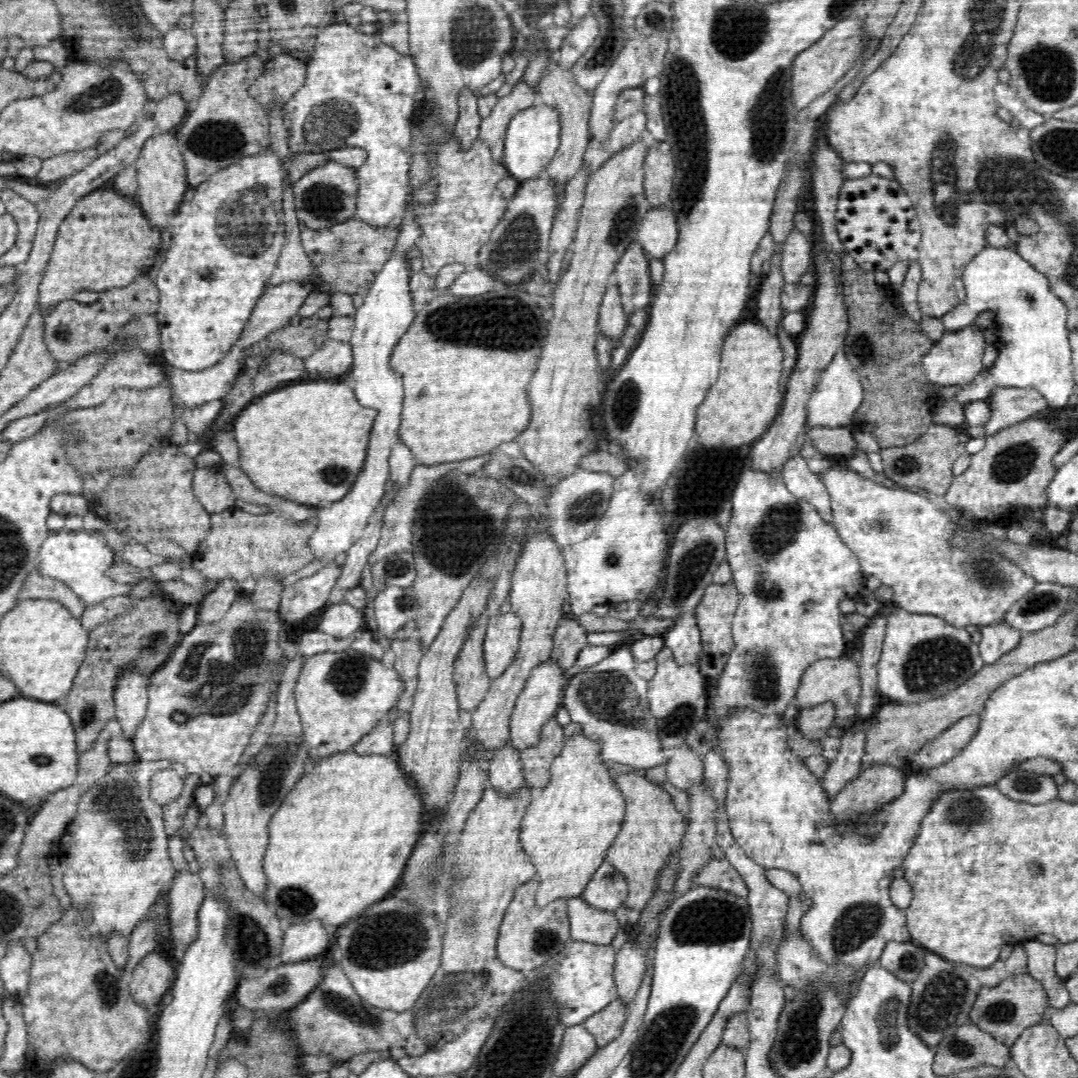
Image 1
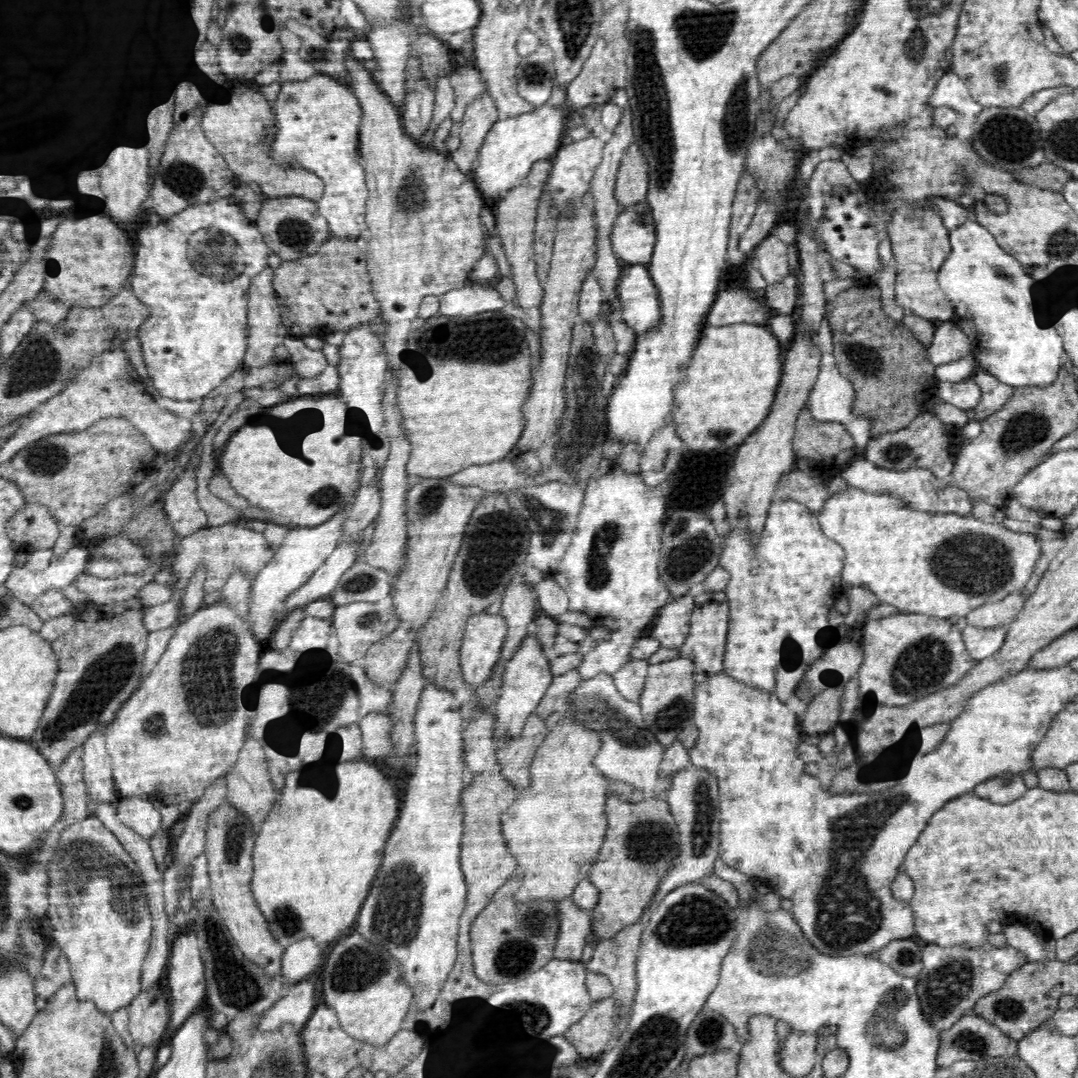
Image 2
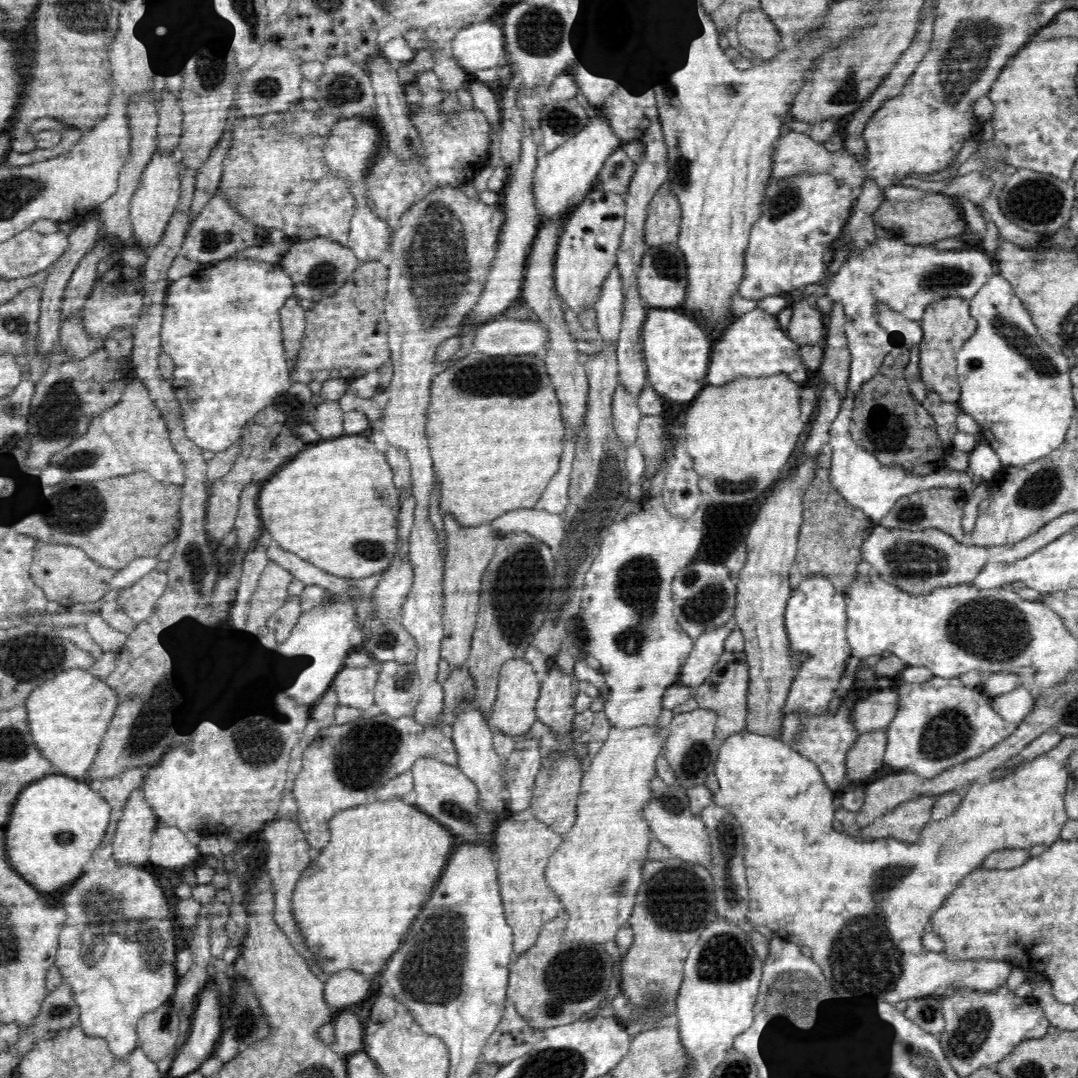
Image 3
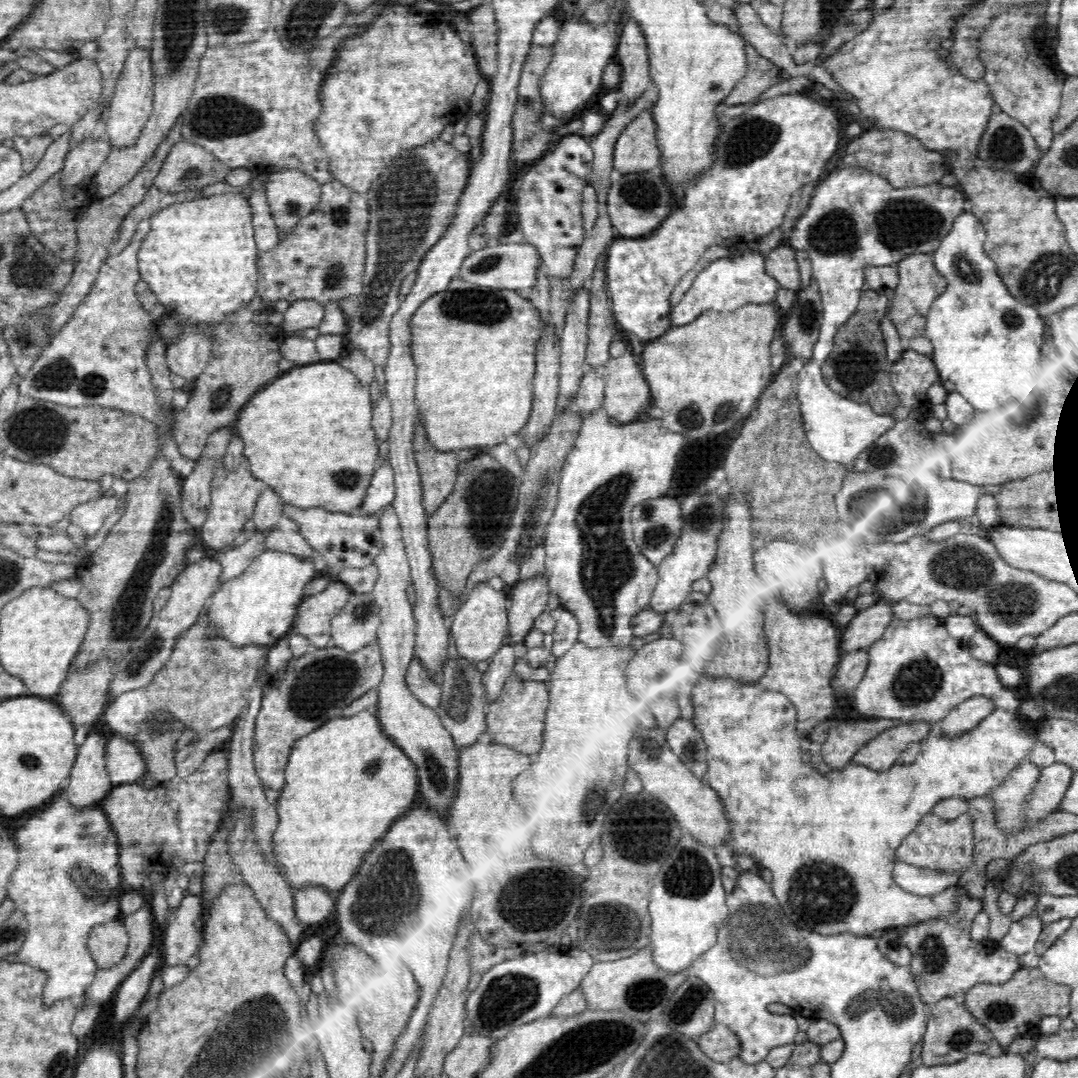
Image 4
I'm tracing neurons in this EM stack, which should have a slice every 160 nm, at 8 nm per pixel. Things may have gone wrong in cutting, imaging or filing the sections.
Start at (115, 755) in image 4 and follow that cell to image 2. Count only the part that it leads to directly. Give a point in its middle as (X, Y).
(141, 815)

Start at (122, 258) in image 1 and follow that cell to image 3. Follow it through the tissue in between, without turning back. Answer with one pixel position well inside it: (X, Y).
(118, 302)

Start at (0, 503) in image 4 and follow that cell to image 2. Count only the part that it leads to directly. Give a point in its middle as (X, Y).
(31, 529)

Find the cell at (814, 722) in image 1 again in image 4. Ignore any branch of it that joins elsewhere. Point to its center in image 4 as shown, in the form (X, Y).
(851, 671)

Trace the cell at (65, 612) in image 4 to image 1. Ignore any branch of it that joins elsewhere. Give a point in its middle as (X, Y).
(42, 646)

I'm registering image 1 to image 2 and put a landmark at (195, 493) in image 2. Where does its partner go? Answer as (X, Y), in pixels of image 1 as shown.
(224, 468)

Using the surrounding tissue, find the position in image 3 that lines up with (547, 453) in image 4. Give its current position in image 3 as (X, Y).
(582, 516)

